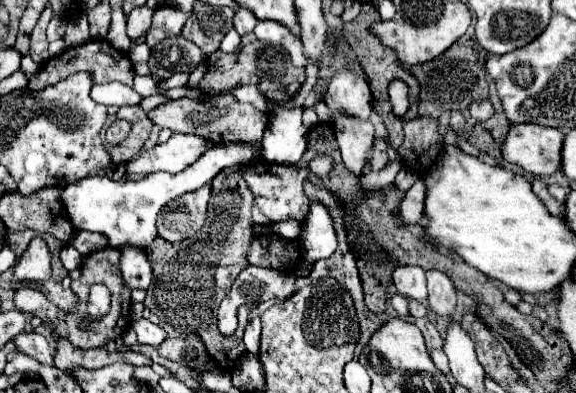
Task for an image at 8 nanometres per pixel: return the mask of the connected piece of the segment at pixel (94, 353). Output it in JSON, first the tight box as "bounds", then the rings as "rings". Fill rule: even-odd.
{"bounds":[53,339,113,369],"rings":[[[57,339],[57,349],[55,349],[53,359],[59,369],[73,369],[73,367],[97,369],[97,367],[113,363],[113,357],[105,347],[79,349],[73,343],[69,343],[67,339]]]}

